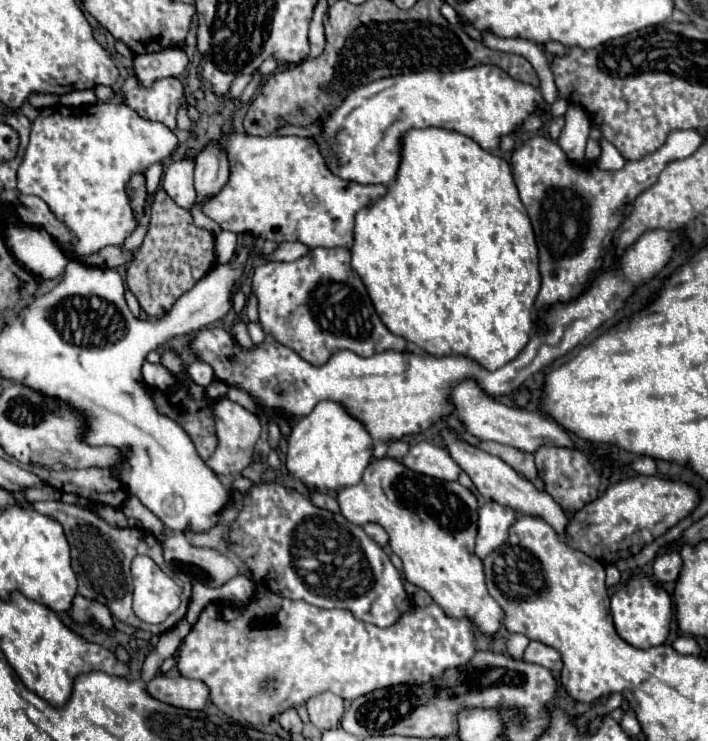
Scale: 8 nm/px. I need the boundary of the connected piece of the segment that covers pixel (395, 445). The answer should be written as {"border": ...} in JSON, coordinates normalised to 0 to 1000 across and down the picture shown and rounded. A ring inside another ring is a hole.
{"border":[[[552,595],[552,598],[549,598],[549,609],[547,609],[547,614],[564,622],[564,619],[569,619],[569,617],[575,614],[578,603],[581,603],[581,601],[578,601],[575,595]]]}

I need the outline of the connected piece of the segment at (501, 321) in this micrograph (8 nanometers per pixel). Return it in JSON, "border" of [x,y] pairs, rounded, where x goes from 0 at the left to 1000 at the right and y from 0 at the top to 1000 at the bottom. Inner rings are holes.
{"border":[[[581,174],[569,185],[569,206],[566,206],[566,225],[558,244],[549,250],[544,266],[532,269],[521,279],[510,282],[501,290],[501,331],[496,336],[496,360],[504,366],[510,379],[516,379],[518,395],[530,412],[532,425],[544,436],[544,441],[578,463],[586,463],[603,479],[662,479],[662,484],[674,484],[679,495],[688,501],[702,501],[710,495],[742,468],[742,457],[747,457],[747,447],[753,447],[753,409],[758,393],[764,387],[761,371],[761,339],[753,317],[753,306],[747,301],[747,290],[730,263],[730,252],[725,247],[722,225],[710,212],[694,209],[691,204],[679,201],[665,185],[651,182],[645,177],[631,174]]]}

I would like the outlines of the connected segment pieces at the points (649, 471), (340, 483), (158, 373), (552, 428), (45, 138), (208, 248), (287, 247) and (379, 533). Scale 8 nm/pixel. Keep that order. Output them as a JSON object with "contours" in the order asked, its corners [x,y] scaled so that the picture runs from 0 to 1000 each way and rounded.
{"contours":[[[[914,614],[903,617],[891,630],[894,630],[900,638],[905,638],[905,641],[931,641],[928,628],[925,628],[925,619],[922,619],[922,617],[914,617]]],[[[453,541],[414,576],[405,601],[405,633],[439,660],[476,663],[507,652],[513,633],[527,619],[527,603],[527,590],[516,582],[513,571],[504,571],[504,565],[487,555],[487,547]]],[[[205,487],[202,490],[202,498],[199,498],[199,503],[202,503],[202,511],[205,511],[205,517],[210,520],[210,522],[216,522],[216,525],[227,525],[227,528],[236,528],[236,525],[242,525],[244,520],[247,520],[247,506],[242,506],[230,493],[219,493],[219,490],[210,490],[210,487]]],[[[654,511],[651,517],[645,517],[645,522],[640,522],[640,528],[634,530],[634,544],[640,547],[637,563],[651,568],[657,582],[679,595],[702,595],[702,598],[722,601],[747,611],[756,611],[756,606],[764,601],[790,601],[790,603],[812,601],[809,592],[784,568],[761,557],[750,557],[744,552],[730,552],[730,549],[716,549],[699,541],[696,536],[685,533],[685,528],[679,528],[679,522],[668,517],[668,511]]],[[[177,139],[64,144],[47,163],[44,190],[24,228],[24,255],[58,266],[109,320],[109,328],[89,328],[92,339],[126,347],[143,333],[174,331],[191,312],[194,293],[182,274],[179,247],[185,236],[233,217],[247,196],[250,185],[242,174],[196,158]]],[[[225,255],[213,277],[213,304],[202,331],[191,339],[179,363],[179,385],[196,404],[210,428],[230,428],[242,420],[247,404],[267,393],[304,358],[304,317],[273,301],[270,285],[250,279],[239,263]]],[[[397,328],[386,344],[380,344],[380,352],[417,352],[434,344],[439,336],[428,328]]],[[[518,706],[513,714],[516,714],[516,719],[518,719],[535,738],[544,738],[544,735],[547,735],[547,727],[549,727],[549,725],[547,725],[547,719],[544,719],[544,714],[541,714],[538,709]]]]}

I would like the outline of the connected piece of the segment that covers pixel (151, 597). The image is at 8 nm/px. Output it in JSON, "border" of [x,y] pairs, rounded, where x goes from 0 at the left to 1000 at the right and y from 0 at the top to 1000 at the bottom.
{"border":[[[194,749],[185,760],[191,784],[188,825],[205,841],[230,841],[253,819],[253,789],[236,779],[208,749]]]}

